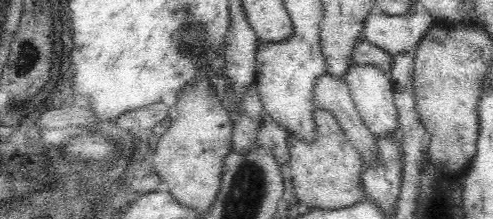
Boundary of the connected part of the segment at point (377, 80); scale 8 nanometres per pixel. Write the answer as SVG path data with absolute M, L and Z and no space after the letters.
M355 64L348 67L342 79L349 86L349 93L364 126L367 126L376 138L386 135L394 135L399 138L401 134L399 114L393 101L393 86L389 75L372 65Z

